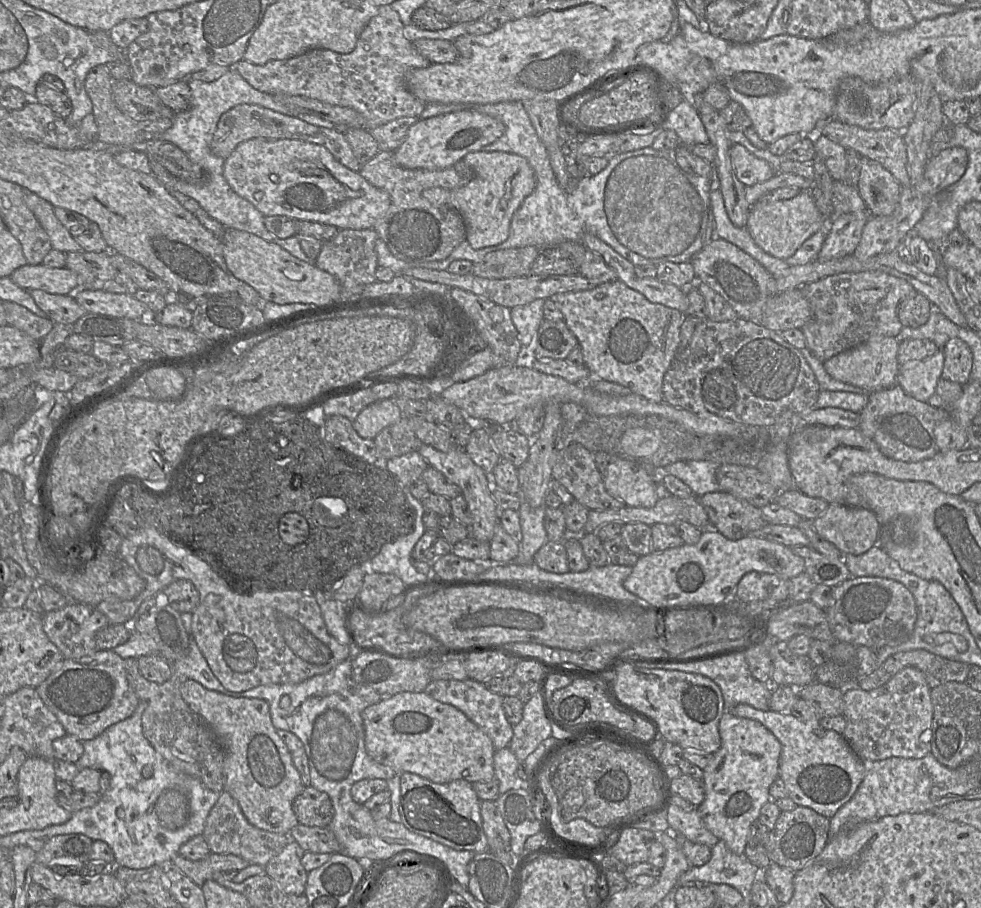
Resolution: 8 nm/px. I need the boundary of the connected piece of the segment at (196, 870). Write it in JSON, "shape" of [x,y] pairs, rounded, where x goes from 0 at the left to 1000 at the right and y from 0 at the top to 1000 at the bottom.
{"shape":[[[182,939],[174,947],[171,954],[175,954],[182,959],[185,959],[188,964],[194,967],[198,972],[203,975],[204,977],[207,975],[208,971],[211,969],[217,968],[223,963],[226,963],[228,959],[231,958],[242,958],[245,959],[250,956],[252,953],[259,953],[253,952],[244,943],[238,941],[219,941],[214,939],[211,944],[197,948],[186,944]]]}

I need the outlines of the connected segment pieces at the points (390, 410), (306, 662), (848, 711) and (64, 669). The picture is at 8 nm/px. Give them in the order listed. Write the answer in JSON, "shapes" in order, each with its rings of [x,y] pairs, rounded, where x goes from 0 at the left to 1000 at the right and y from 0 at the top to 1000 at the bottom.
{"shapes":[[[[401,439],[383,442],[372,448],[360,465],[369,482],[381,483],[391,471],[405,466],[411,456]]],[[[148,580],[137,589],[125,593],[121,611],[146,638],[148,648],[134,661],[106,661],[98,670],[110,681],[112,687],[133,688],[147,661],[163,654],[178,639],[194,640],[204,656],[203,666],[195,676],[195,703],[201,709],[219,746],[231,760],[248,762],[265,754],[307,752],[321,743],[331,742],[346,730],[360,724],[359,710],[347,709],[334,696],[325,665],[317,653],[301,650],[239,653],[212,619],[202,613],[192,602],[175,598],[169,589],[156,580]]],[[[923,735],[903,753],[888,761],[877,757],[865,757],[858,761],[859,789],[863,794],[858,809],[879,837],[900,837],[910,833],[934,836],[949,829],[949,758],[937,737]]],[[[100,716],[81,726],[65,726],[60,735],[37,757],[37,761],[48,780],[61,794],[68,809],[75,811],[82,816],[98,813],[112,800],[131,791],[143,773],[130,752],[126,726],[115,716]]]]}

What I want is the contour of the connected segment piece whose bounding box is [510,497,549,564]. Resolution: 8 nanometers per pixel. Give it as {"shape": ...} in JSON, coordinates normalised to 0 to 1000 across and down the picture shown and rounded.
{"shape":[[[531,547],[531,555],[528,561],[532,595],[530,596],[530,608],[521,618],[521,621],[542,621],[544,610],[560,596],[555,579],[557,555],[547,559],[541,558]]]}

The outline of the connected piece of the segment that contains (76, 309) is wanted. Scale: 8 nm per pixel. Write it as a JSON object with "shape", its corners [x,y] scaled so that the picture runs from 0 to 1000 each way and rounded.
{"shape":[[[40,318],[28,320],[34,327],[38,337],[47,345],[48,349],[58,357],[74,358],[81,350],[89,345],[89,343],[78,334],[74,325],[52,324]]]}

